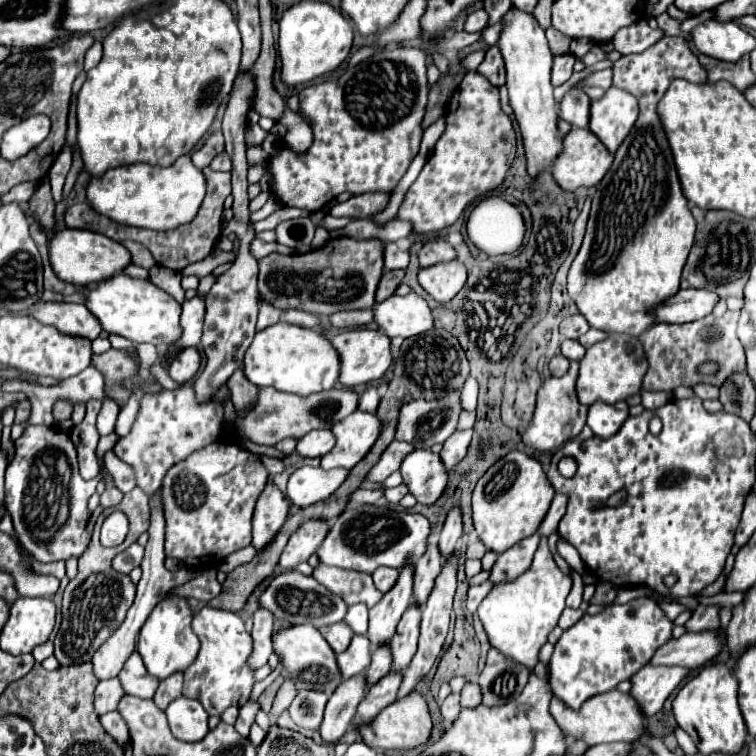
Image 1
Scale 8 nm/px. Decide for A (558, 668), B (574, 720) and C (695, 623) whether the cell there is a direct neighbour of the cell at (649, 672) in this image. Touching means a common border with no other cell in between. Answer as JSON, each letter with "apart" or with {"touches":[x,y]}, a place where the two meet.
{"A":{"touches":[638,670]},"B":{"touches":[637,706]},"C":"apart"}

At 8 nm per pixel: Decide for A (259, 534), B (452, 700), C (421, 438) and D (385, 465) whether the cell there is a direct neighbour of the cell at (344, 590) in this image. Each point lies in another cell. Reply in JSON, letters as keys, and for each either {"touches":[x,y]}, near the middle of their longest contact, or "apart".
{"A":"apart","B":"apart","C":"apart","D":"apart"}

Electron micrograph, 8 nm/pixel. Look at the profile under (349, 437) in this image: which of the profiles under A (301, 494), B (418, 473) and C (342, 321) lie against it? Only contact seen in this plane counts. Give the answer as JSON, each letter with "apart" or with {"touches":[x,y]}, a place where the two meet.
{"A":{"touches":[333,468]},"B":"apart","C":"apart"}

